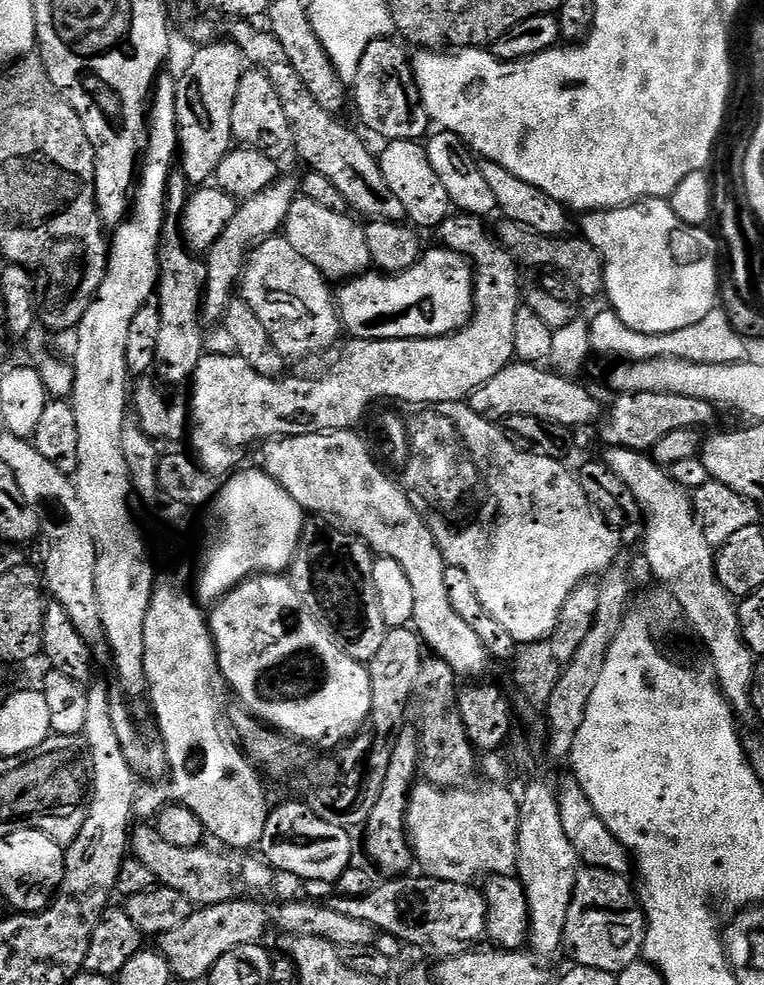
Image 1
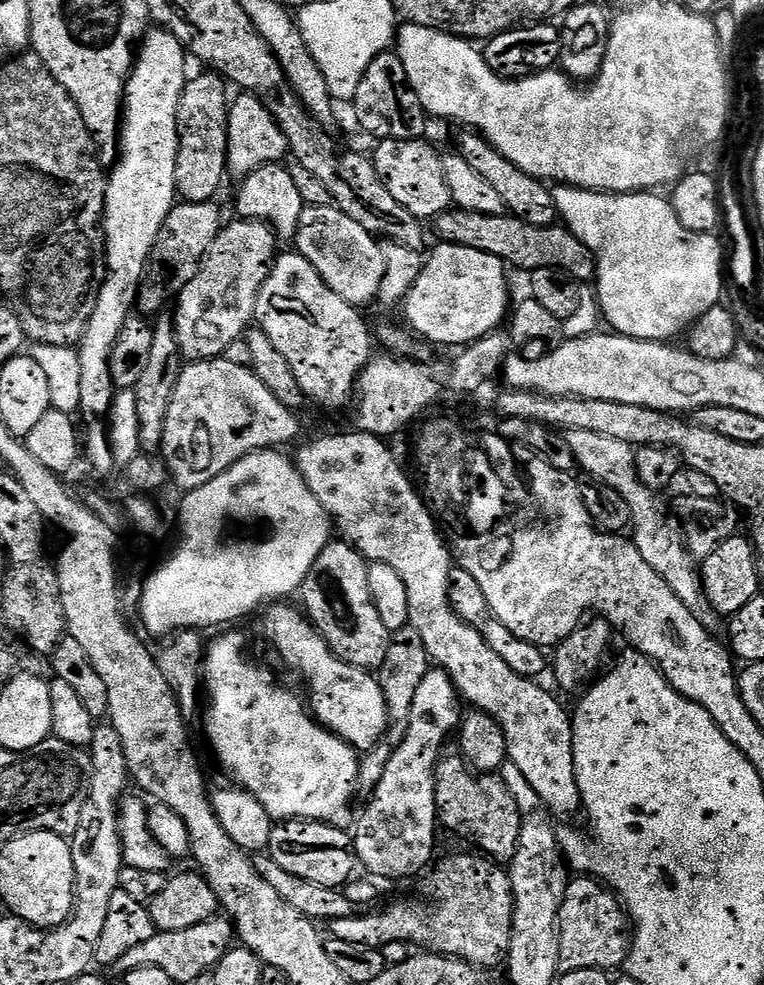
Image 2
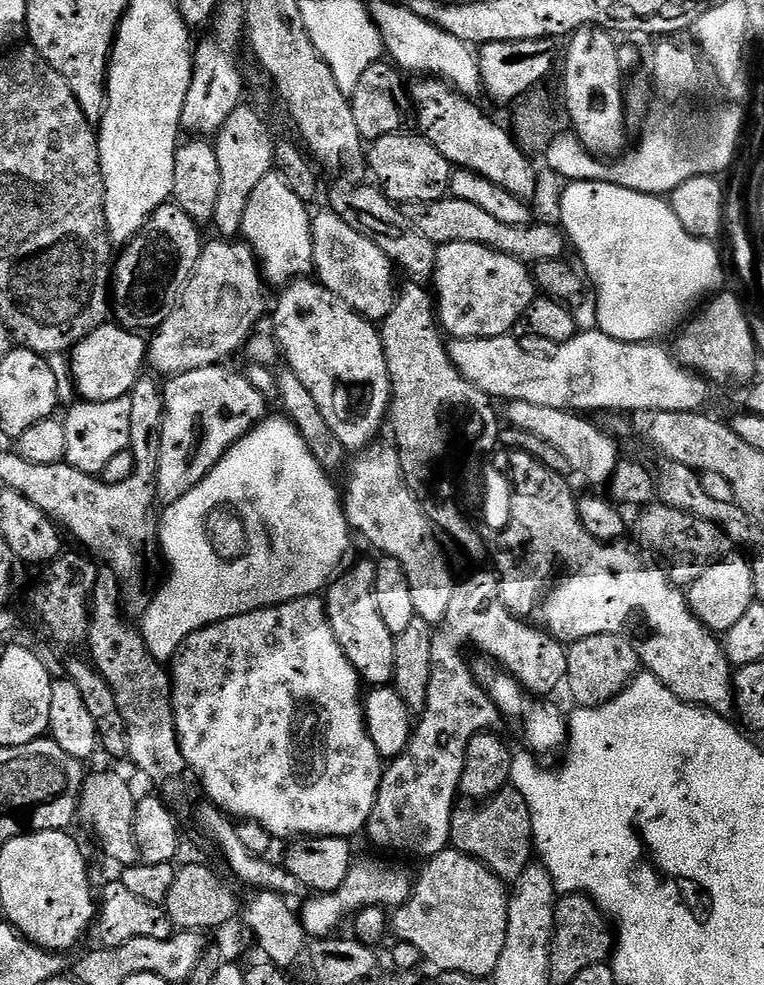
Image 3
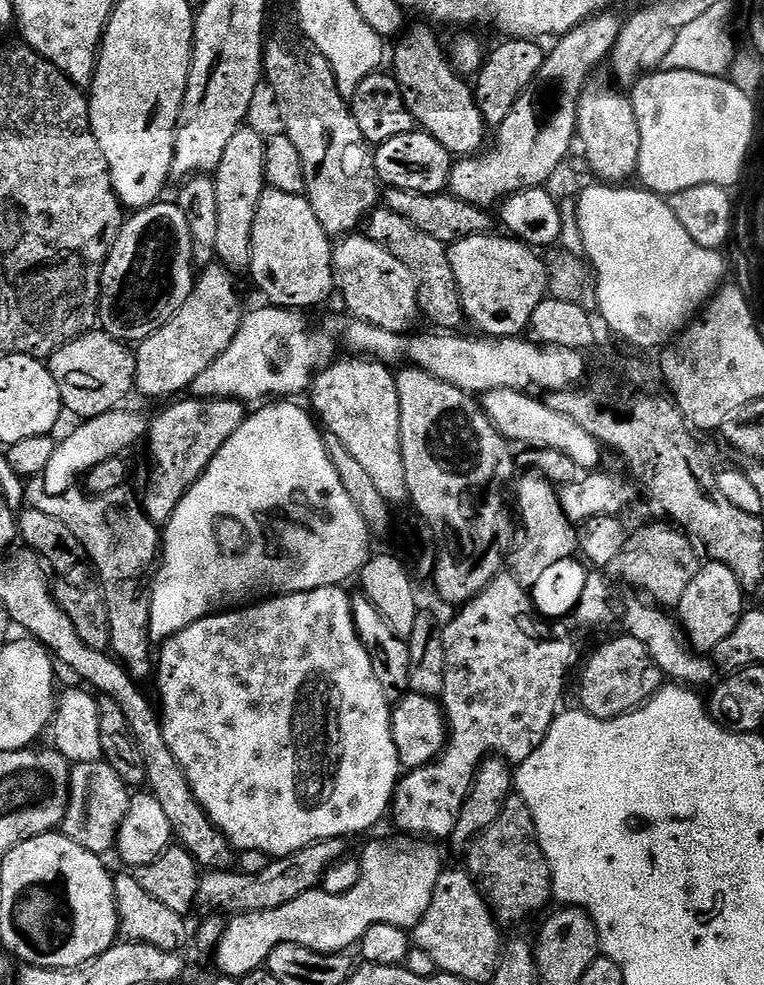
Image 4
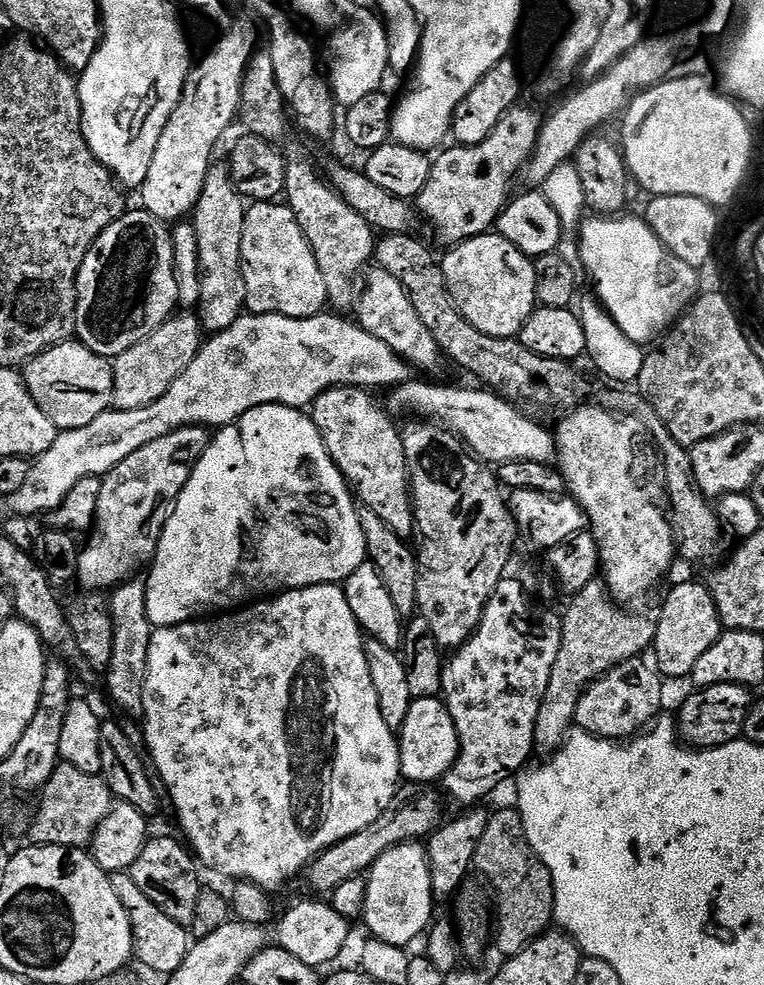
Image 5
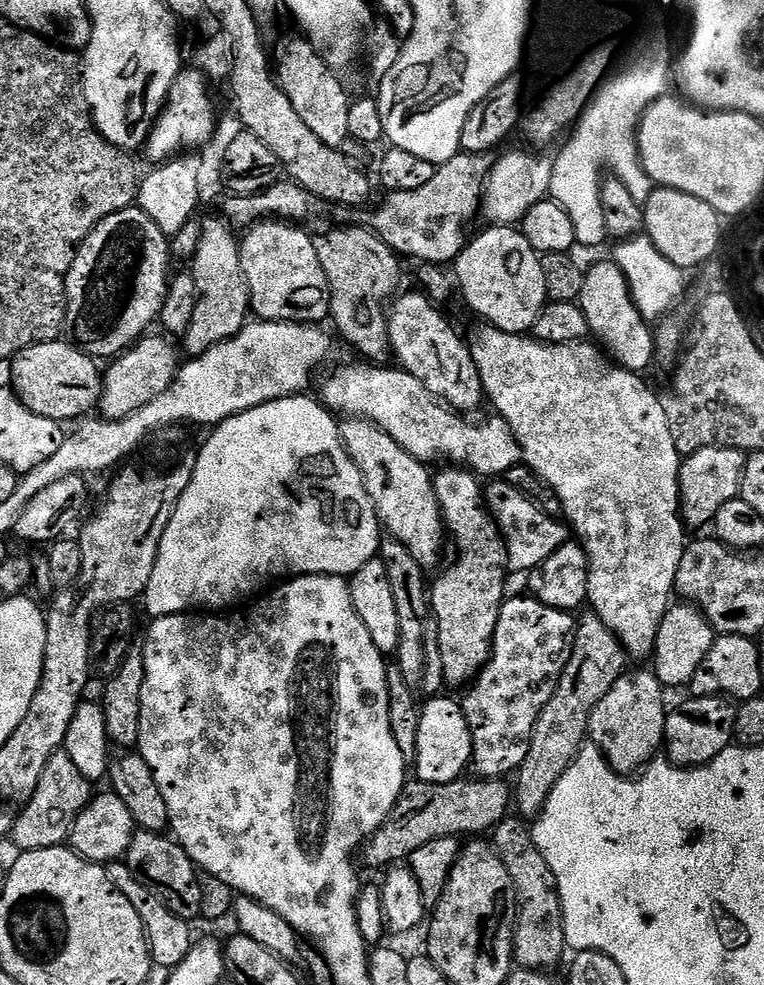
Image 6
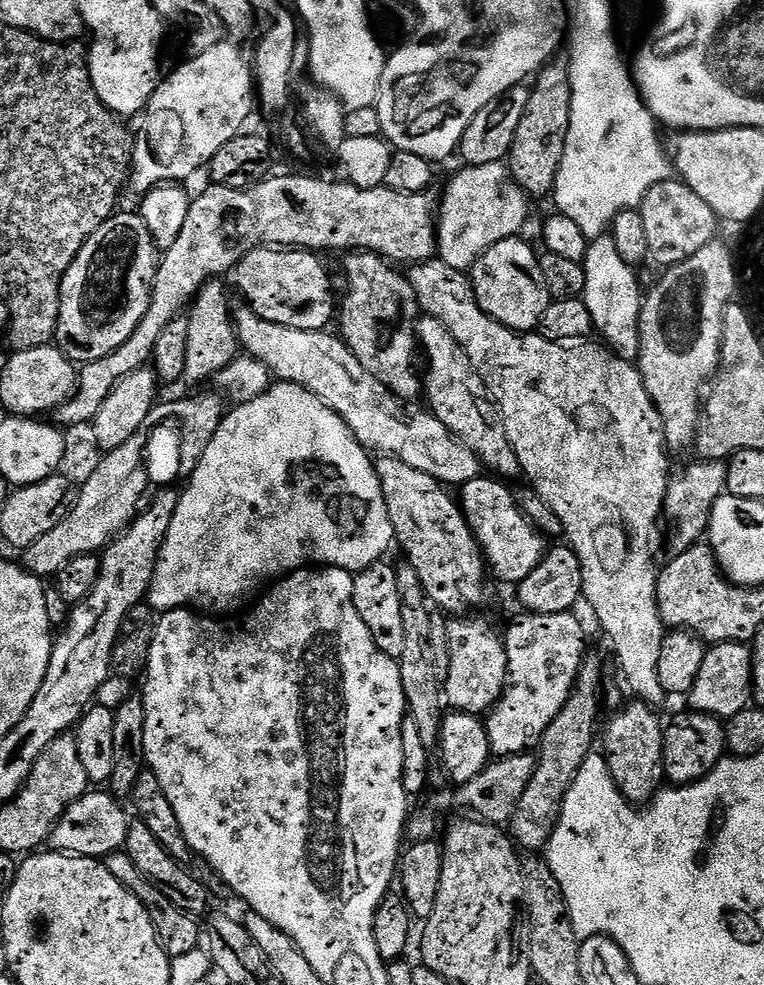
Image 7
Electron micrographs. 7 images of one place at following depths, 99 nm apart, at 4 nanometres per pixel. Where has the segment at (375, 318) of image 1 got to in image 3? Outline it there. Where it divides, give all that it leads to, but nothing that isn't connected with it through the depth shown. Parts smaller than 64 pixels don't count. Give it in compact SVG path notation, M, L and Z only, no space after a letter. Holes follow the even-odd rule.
M450 242L437 247L435 284L434 304L438 309L438 323L452 340L498 338L509 335L513 331L512 327L523 321L525 310L538 296L536 281L529 265L523 264L521 260L510 258L498 250L478 246L474 242Z

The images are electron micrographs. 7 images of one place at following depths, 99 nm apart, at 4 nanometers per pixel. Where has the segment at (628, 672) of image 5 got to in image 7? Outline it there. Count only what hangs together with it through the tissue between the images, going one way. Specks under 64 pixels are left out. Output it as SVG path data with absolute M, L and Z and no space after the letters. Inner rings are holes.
M633 699L632 704L625 703L619 710L608 720L608 725L603 725L602 740L604 736L604 749L602 755L604 761L608 763L610 774L618 786L618 790L628 799L629 804L633 806L643 806L648 804L656 797L656 793L661 791L665 783L664 763L662 762L662 742L664 741L665 725L660 724L656 717L657 709L653 705L646 704L642 700Z

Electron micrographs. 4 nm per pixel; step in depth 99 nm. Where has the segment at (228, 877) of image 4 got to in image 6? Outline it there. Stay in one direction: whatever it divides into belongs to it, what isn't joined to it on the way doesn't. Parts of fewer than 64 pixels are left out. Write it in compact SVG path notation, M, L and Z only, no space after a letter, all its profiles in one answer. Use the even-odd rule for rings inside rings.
M461 778L449 784L435 784L434 782L422 782L413 779L405 783L402 794L394 806L394 810L382 822L380 829L369 836L362 848L362 857L372 868L384 868L395 865L397 862L407 861L408 857L414 854L414 850L419 850L421 846L426 846L426 842L434 842L434 838L446 838L455 836L464 838L467 832L472 834L491 833L497 824L509 815L514 804L514 792L509 781L504 778Z

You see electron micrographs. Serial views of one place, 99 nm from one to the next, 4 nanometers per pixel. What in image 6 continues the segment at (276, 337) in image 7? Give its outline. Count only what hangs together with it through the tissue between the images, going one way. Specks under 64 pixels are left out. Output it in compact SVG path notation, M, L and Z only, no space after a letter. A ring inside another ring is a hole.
M359 362L360 364L348 364L345 368L340 368L324 384L324 396L322 403L325 408L333 413L341 414L348 418L359 418L369 420L378 425L406 454L425 462L432 460L444 460L440 462L451 462L456 466L467 466L481 478L500 478L509 472L511 468L517 467L521 463L520 443L514 438L510 426L500 416L489 415L489 420L484 420L481 424L471 424L471 419L465 418L461 413L451 409L447 404L439 401L414 378L414 374L405 372L399 366L384 368L388 366L377 366L372 362Z

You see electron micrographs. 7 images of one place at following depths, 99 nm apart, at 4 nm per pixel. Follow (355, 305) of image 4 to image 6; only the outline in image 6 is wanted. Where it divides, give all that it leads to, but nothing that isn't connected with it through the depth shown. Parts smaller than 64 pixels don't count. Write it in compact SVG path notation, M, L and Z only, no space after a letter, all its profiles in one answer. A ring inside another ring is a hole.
M405 291L397 295L388 309L388 341L392 344L392 352L400 359L397 360L399 367L405 372L414 374L414 378L418 378L418 382L422 382L422 386L426 386L426 390L430 390L430 394L437 400L461 414L472 414L468 412L474 411L480 403L485 403L486 400L482 378L478 374L478 366L472 357L472 349L466 343L465 337L463 340L456 333L455 326L440 313L443 311L433 304L423 291L415 291L408 293Z

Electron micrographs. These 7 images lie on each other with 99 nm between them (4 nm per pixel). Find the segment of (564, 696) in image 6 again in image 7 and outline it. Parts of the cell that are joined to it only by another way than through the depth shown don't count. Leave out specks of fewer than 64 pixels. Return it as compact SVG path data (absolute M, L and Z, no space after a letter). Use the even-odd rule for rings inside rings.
M592 654L585 655L566 706L562 706L558 718L554 718L554 722L546 726L546 734L542 734L530 786L526 786L526 794L522 794L517 802L510 821L513 841L521 849L528 848L524 850L529 853L536 854L547 849L556 824L560 821L560 805L564 803L565 791L574 782L584 759L593 755L592 739L595 736L597 739L598 736L596 719L600 716L600 700L602 704L602 689L605 687L603 684L604 668L600 665L599 658Z

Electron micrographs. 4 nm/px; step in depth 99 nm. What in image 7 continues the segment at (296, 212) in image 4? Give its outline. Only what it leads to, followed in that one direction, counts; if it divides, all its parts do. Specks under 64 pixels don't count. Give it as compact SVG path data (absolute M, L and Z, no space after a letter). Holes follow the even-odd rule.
M259 248L250 250L242 262L238 262L234 269L236 288L245 296L247 307L250 307L266 322L277 323L278 326L293 327L294 330L325 331L328 324L334 320L334 300L332 304L332 280L324 269L324 264L315 252L303 250L285 250L282 248Z

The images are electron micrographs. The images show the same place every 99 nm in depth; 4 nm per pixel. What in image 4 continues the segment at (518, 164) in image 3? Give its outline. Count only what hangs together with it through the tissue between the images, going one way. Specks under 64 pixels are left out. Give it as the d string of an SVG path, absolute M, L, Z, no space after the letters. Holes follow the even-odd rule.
M416 22L410 28L399 37L401 40L396 53L393 56L391 53L390 72L396 77L413 121L418 125L419 131L430 134L430 138L441 144L452 157L475 156L485 147L486 125L476 105L473 85L469 81L467 84L460 80L464 78L446 55L445 49L444 52L440 49L440 44L432 33L435 32L433 25Z

